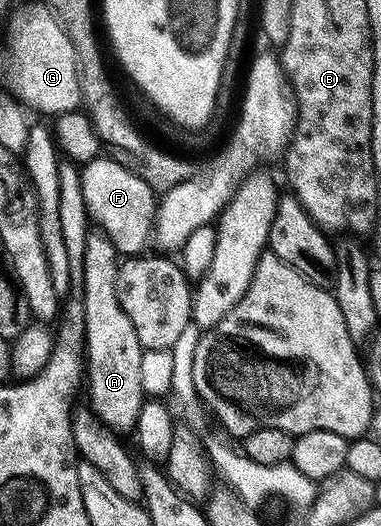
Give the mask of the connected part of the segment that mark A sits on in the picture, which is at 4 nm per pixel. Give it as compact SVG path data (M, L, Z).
M90 232L84 248L84 320L86 340L84 360L88 365L88 386L90 402L95 414L109 430L115 432L133 431L138 423L142 395L142 357L144 351L128 320L128 312L120 308L116 292L116 276L120 255L110 239L101 232Z

